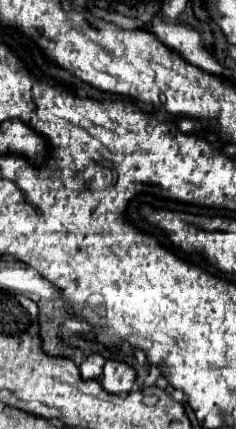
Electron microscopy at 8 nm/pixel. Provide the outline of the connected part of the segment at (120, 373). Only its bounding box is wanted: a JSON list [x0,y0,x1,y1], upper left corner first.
[101,360,135,394]

